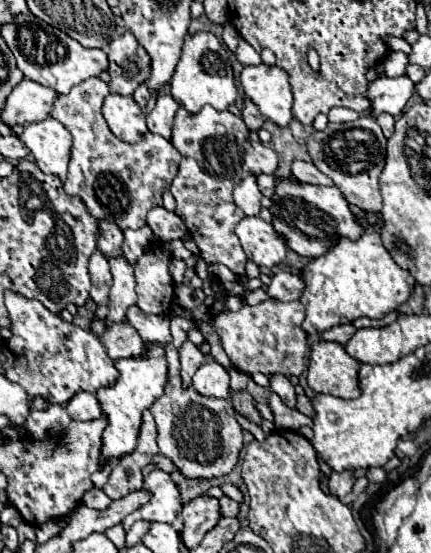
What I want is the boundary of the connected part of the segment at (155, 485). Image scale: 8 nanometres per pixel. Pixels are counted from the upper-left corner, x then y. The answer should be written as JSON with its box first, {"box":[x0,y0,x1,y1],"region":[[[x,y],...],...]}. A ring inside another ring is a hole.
{"box":[121,470,181,532],"region":[[[153,470],[145,478],[145,490],[149,490],[153,496],[149,504],[141,506],[137,512],[129,514],[121,524],[125,532],[133,526],[137,520],[149,520],[149,522],[169,522],[173,524],[181,512],[181,492],[179,486],[171,480],[171,476],[163,470]]]}

